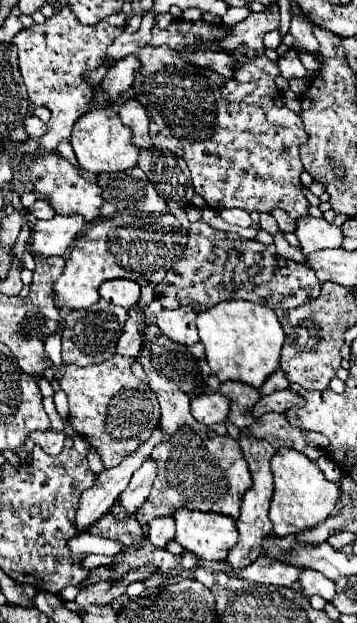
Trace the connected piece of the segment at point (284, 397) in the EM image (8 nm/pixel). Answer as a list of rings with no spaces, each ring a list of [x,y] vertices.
[[[279,390],[269,396],[261,396],[261,400],[255,404],[255,410],[251,414],[255,414],[255,418],[259,418],[265,412],[285,412],[293,406],[303,406],[303,400],[297,394],[293,394],[291,390]]]

